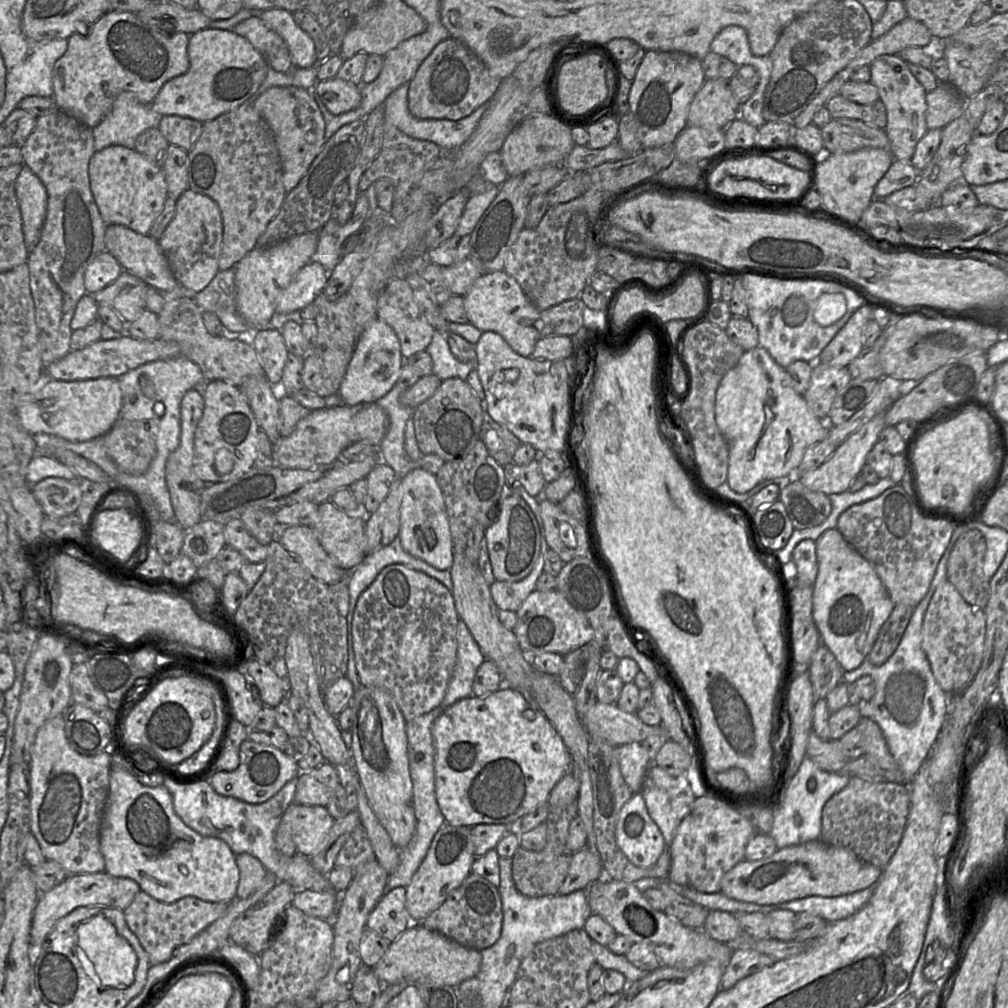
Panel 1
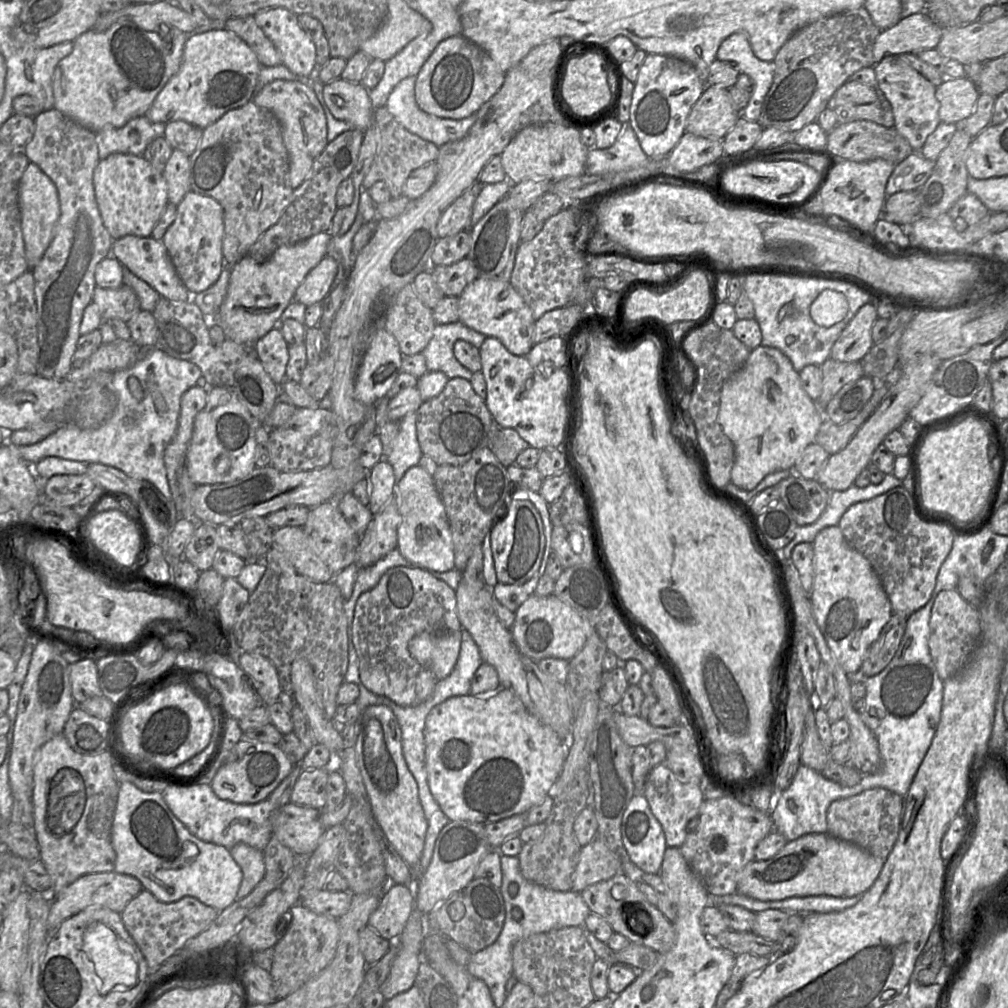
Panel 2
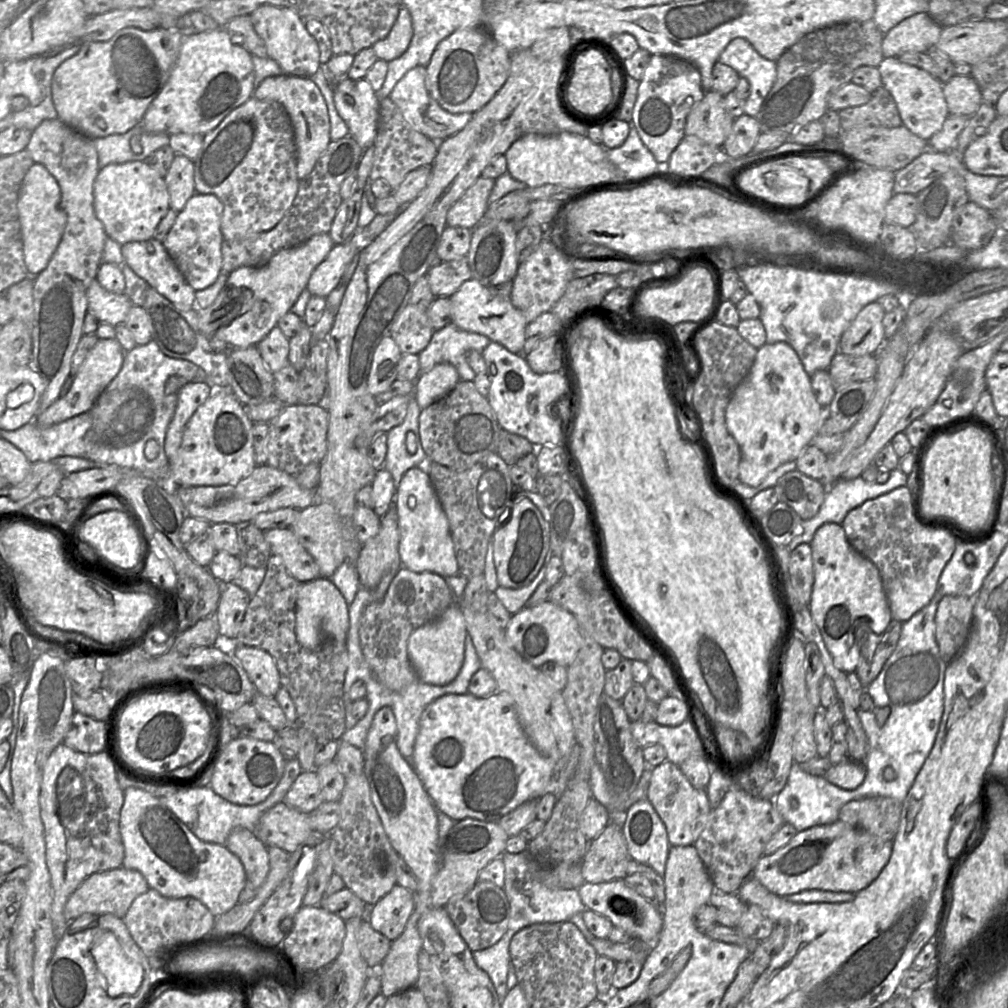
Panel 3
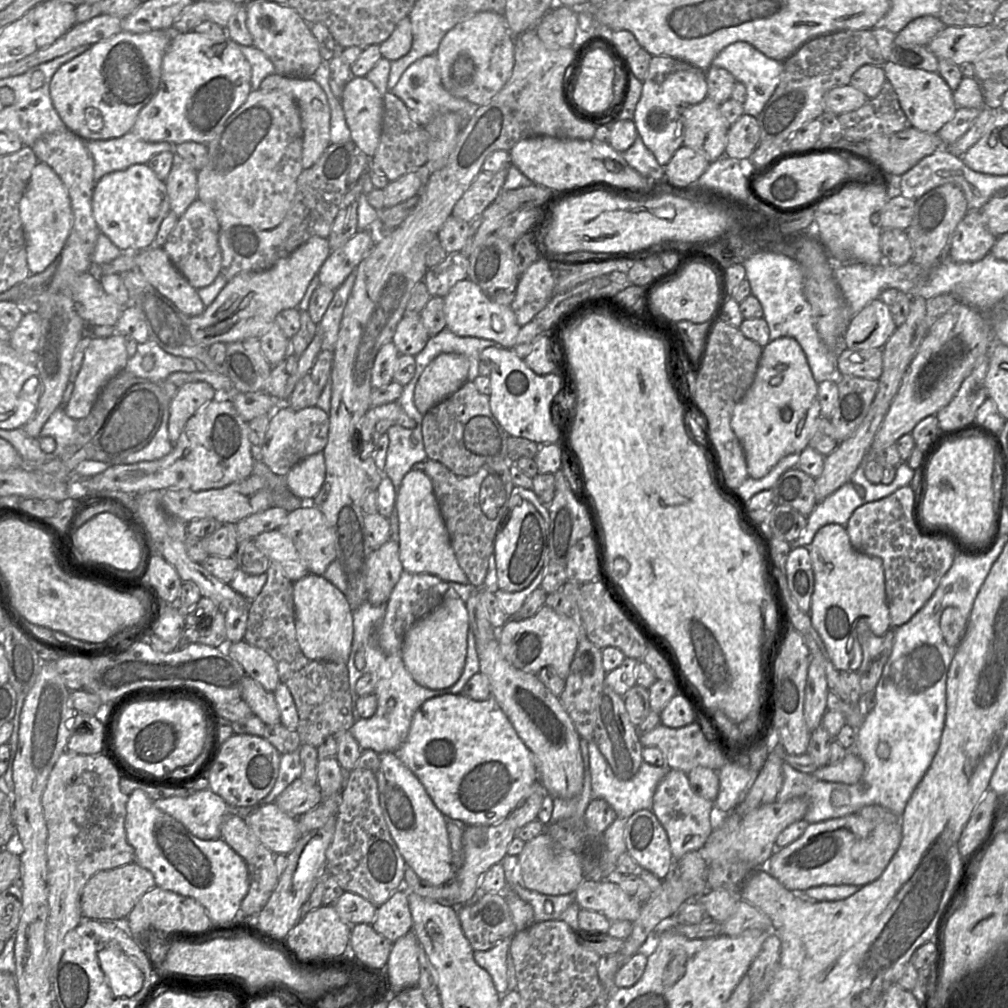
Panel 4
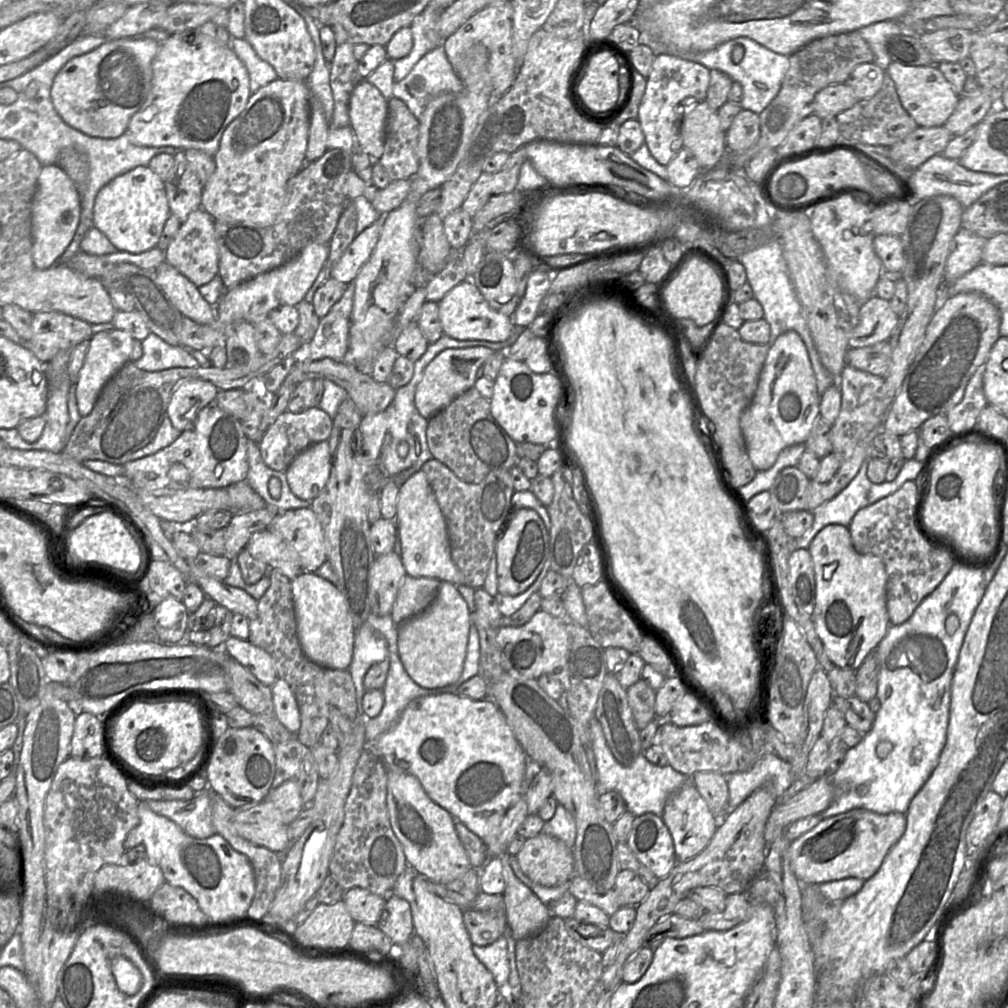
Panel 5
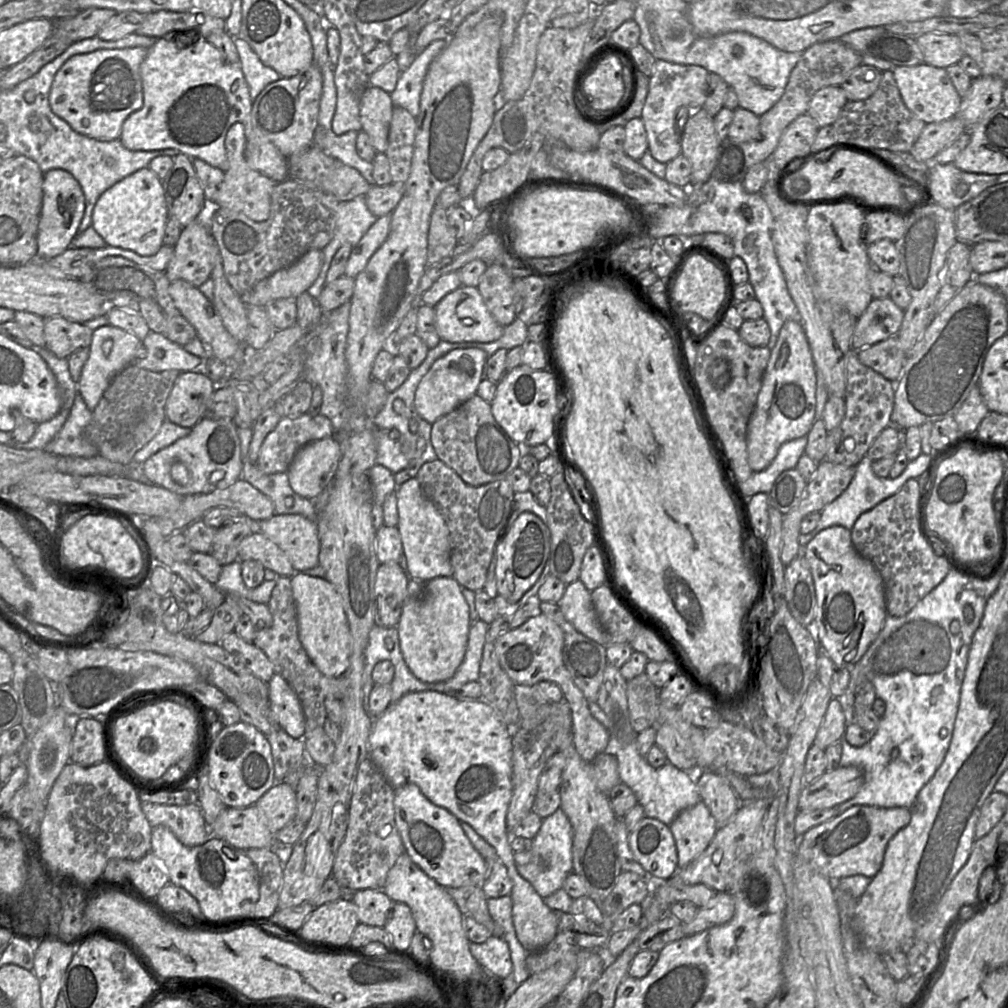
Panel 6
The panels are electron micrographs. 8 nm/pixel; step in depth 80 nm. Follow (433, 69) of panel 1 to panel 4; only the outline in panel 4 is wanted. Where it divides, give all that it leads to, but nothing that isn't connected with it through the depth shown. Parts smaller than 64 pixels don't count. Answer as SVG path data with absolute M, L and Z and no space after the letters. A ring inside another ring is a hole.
M477 13L458 23L441 40L435 53L444 88L453 96L483 106L505 86L514 67L514 36L503 14Z

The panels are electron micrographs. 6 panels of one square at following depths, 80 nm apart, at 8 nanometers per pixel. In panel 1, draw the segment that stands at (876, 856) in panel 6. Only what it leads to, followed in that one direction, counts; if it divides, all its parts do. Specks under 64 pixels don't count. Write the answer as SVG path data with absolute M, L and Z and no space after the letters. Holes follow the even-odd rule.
M820 840L778 849L772 856L758 861L743 860L729 870L720 883L720 893L728 898L758 905L775 905L811 896L837 897L869 888L878 882L883 870L860 860L849 849L831 846Z

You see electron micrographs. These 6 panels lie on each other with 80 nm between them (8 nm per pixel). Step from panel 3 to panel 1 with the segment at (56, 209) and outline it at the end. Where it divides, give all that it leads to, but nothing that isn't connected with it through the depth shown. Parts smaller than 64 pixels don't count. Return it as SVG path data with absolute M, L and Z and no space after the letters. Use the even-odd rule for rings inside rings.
M23 166L15 184L22 217L24 243L28 252L38 244L46 216L47 192L41 180L28 166Z

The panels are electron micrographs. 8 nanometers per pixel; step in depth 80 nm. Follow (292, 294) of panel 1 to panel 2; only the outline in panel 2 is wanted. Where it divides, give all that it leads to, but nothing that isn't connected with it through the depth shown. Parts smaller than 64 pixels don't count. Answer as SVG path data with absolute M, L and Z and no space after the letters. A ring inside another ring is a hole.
M326 255L306 275L296 289L293 300L307 307L315 303L321 303L333 288L337 272L337 261Z

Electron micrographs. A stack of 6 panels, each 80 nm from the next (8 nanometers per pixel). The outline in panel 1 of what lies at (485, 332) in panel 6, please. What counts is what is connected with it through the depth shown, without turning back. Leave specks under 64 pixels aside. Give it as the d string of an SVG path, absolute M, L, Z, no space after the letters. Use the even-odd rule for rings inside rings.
M505 271L482 274L463 296L468 321L480 331L496 332L517 354L529 357L540 335L540 310L533 305L519 283Z

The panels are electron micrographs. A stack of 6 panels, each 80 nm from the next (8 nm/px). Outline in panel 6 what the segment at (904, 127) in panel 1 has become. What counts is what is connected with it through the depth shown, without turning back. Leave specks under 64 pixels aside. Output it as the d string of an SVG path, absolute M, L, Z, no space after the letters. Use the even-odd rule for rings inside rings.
M922 63L915 66L897 66L892 73L904 104L926 124L942 122L957 115L962 98L946 69Z

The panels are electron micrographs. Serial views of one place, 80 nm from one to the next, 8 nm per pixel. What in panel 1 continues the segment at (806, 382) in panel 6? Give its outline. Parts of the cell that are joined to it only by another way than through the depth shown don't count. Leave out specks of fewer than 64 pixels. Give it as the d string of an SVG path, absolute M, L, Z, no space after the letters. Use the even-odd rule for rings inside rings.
M760 346L745 351L739 359L737 365L730 369L720 381L715 397L715 421L721 434L727 442L729 450L728 474L726 482L729 484L730 488L737 493L747 493L765 480L793 479L797 474L797 468L802 461L806 449L827 438L829 430L829 424L827 424L825 420L817 418L807 405L804 397L794 390L792 387L791 378L785 368L779 365L769 352Z

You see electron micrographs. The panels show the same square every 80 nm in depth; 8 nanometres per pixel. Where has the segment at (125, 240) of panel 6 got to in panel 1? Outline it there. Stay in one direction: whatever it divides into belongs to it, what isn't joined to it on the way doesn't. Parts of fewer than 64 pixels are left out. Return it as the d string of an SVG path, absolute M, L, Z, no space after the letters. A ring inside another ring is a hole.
M112 145L93 154L88 174L92 195L105 224L123 225L143 235L150 233L168 197L162 168L135 149Z

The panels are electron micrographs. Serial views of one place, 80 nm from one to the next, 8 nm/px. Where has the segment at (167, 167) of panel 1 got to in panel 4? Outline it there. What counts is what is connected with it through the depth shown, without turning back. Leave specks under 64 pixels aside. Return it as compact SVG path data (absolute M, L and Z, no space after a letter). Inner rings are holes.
M174 153L171 170L164 182L170 210L180 217L197 199L197 171L187 160Z

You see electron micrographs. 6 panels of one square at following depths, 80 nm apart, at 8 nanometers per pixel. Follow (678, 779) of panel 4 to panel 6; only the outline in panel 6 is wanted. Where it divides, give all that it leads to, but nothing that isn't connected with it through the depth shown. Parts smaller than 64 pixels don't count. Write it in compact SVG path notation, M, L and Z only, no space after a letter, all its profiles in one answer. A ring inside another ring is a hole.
M703 801L688 808L669 825L674 836L678 869L686 867L702 854L715 837L720 824Z

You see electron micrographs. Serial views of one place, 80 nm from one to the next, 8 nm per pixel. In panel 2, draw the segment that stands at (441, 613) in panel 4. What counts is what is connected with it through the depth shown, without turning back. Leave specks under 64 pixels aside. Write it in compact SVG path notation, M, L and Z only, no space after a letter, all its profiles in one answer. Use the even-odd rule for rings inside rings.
M424 631L409 641L408 650L437 680L443 680L451 674L458 661L461 639L461 631Z

